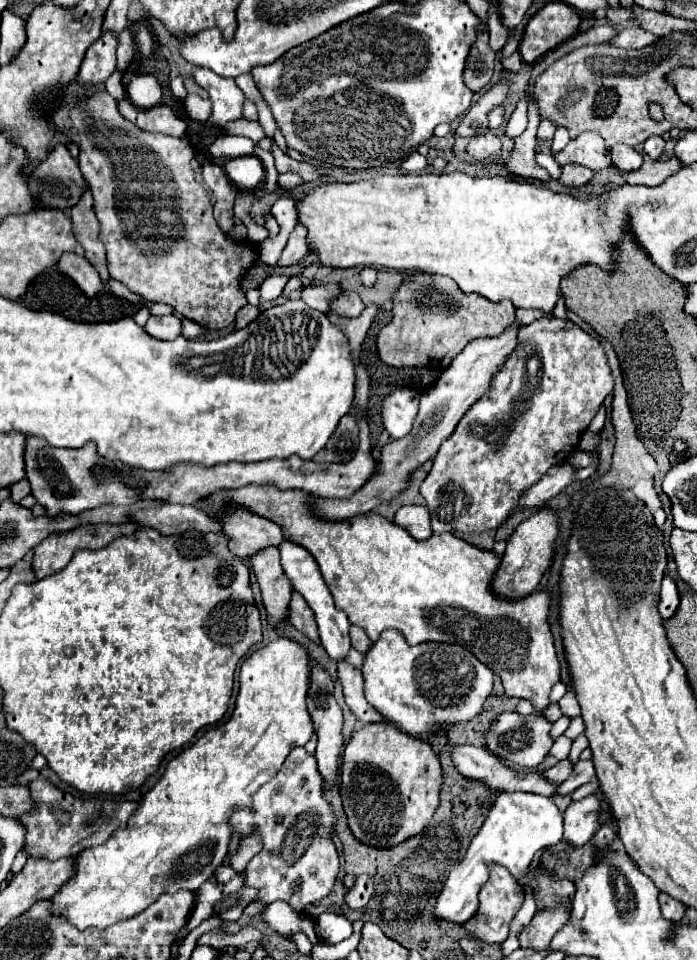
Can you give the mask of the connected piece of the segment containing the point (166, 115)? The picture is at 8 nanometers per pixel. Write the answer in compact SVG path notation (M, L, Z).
M126 98L118 104L120 114L136 124L146 132L166 134L166 136L184 136L186 124L168 108L168 106L154 106L154 108L136 108Z

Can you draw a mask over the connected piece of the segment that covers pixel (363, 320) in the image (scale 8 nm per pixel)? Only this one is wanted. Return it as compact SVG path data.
M368 304L358 318L342 318L342 316L332 314L332 312L326 312L326 316L330 318L330 322L334 326L338 326L344 332L344 336L348 338L352 362L358 362L358 358L360 358L360 354L363 351L362 345L364 336L366 336L366 330L370 328L370 324L372 324L374 316L378 314L378 310L380 310L378 304Z

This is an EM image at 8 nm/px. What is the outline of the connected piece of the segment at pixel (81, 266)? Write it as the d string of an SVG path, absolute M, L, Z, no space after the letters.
M66 252L60 256L58 270L62 274L70 276L82 288L82 292L88 296L96 296L98 292L104 290L104 286L100 282L100 274L96 272L96 268L86 258L82 258L74 252Z

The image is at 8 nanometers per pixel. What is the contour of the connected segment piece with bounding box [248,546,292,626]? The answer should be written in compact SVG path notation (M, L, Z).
M266 546L266 550L262 550L262 554L256 554L248 562L250 562L252 572L256 574L256 580L258 580L260 592L262 592L262 602L270 616L270 622L276 626L278 622L284 620L288 602L290 602L290 594L292 594L292 584L280 566L278 548Z

